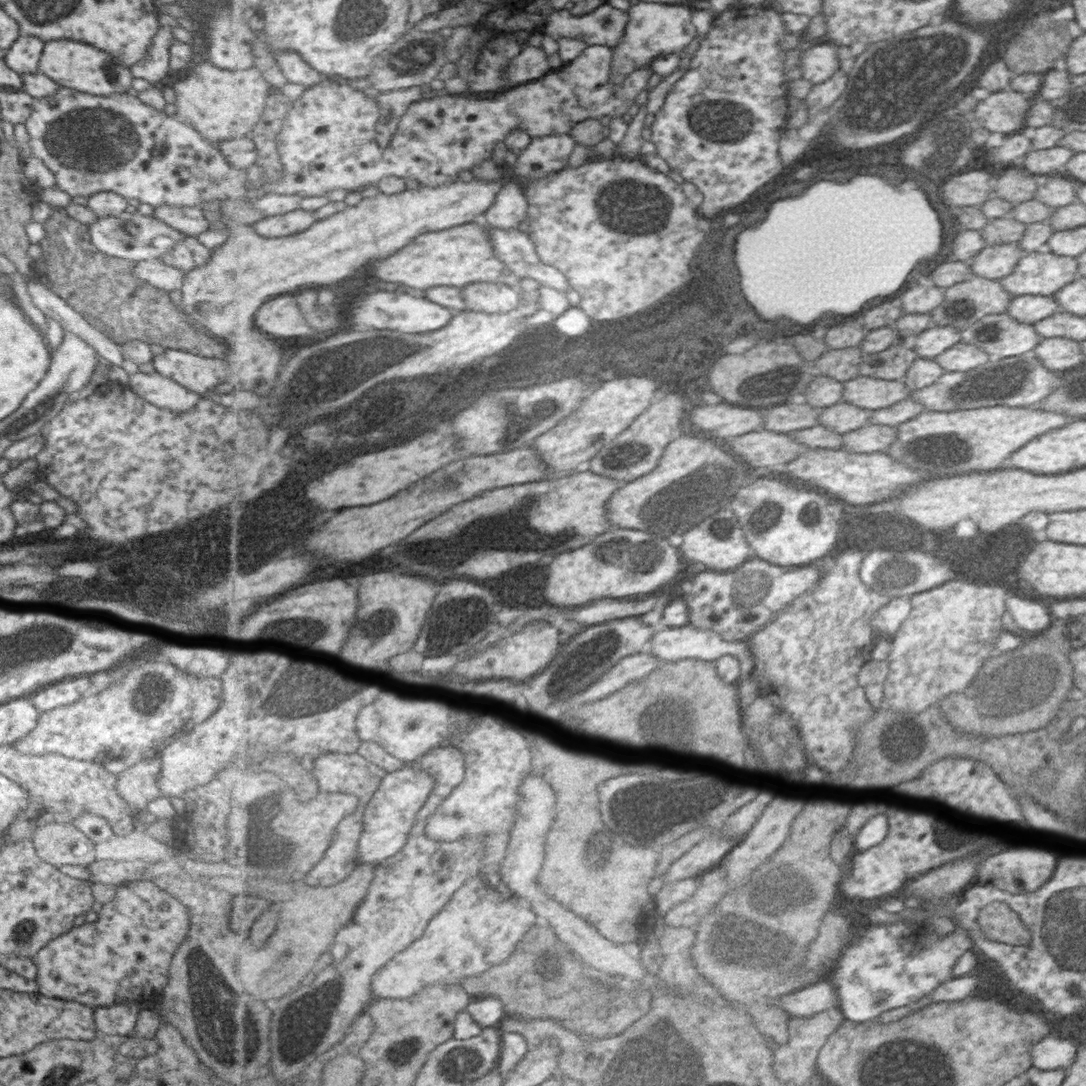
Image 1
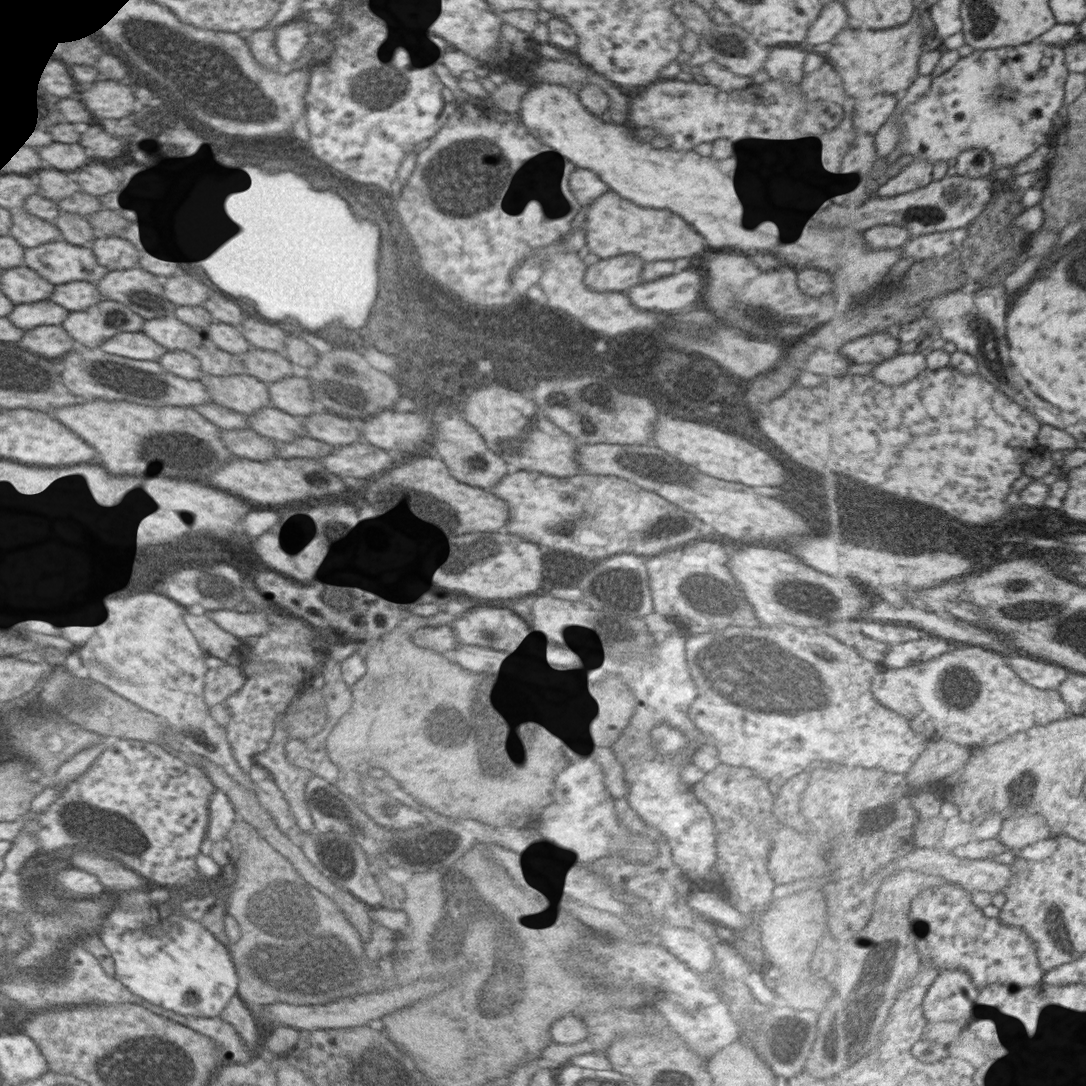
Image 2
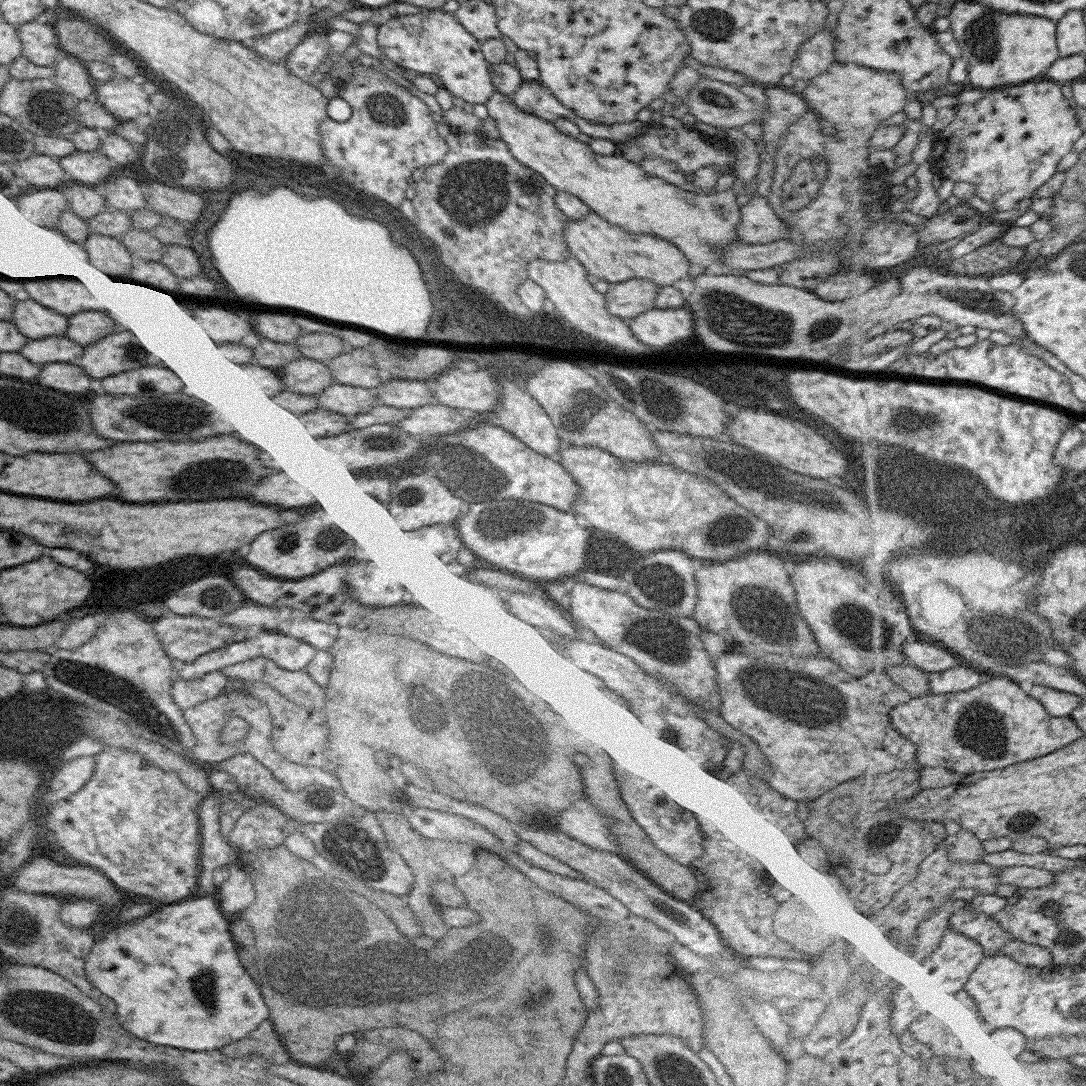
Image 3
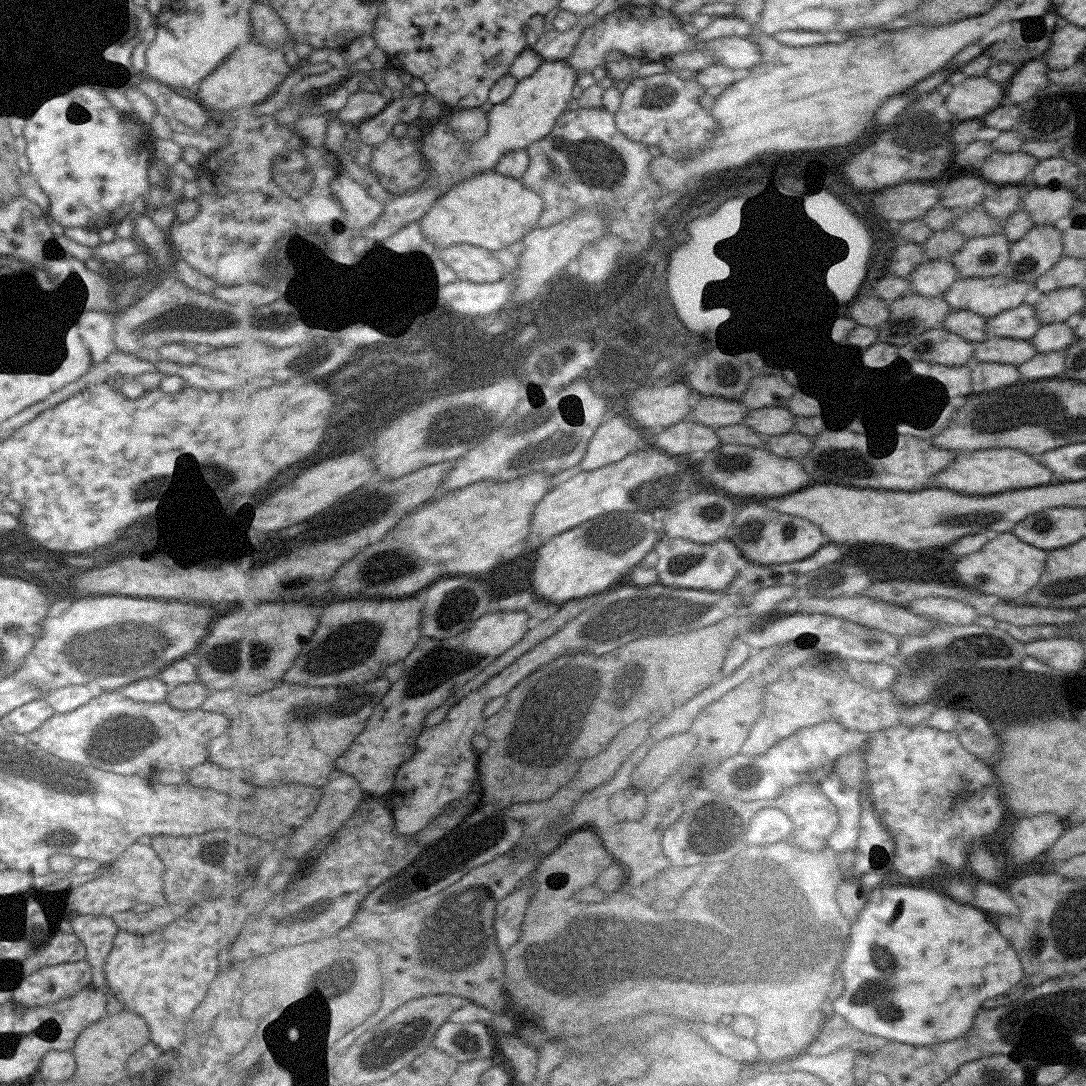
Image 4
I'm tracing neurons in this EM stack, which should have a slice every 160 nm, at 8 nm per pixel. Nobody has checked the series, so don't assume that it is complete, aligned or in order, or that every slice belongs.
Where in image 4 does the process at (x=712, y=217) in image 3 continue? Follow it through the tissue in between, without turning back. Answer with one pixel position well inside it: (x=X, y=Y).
(x=534, y=109)

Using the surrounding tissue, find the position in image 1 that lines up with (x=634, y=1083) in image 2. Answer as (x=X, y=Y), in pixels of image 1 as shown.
(x=439, y=1055)

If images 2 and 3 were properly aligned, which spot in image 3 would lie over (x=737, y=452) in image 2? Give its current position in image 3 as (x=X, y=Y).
(x=777, y=434)

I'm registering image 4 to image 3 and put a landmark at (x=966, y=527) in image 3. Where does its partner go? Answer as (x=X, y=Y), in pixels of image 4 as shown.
(x=143, y=570)

